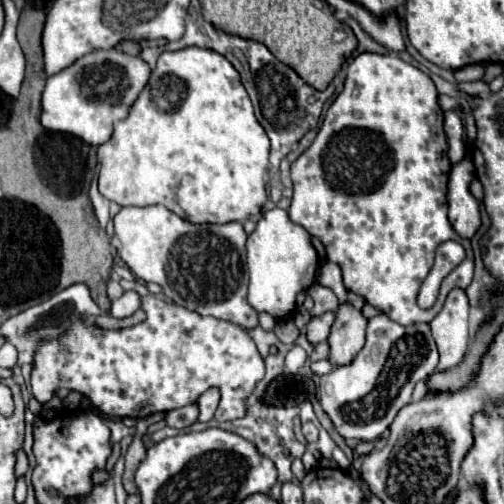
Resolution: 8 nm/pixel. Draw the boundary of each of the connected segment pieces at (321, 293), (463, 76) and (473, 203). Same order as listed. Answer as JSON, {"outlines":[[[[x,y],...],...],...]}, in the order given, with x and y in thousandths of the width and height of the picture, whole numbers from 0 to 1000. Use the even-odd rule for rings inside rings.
{"outlines":[[[[633,562],[613,569],[613,585],[625,597],[625,609],[617,613],[617,625],[641,625],[649,617],[669,617],[669,609],[673,609],[673,593],[665,589],[665,581],[653,569],[641,569]]],[[[931,129],[911,141],[903,141],[907,161],[946,161],[958,153],[958,133],[954,129]]],[[[927,312],[895,335],[891,351],[891,438],[919,474],[935,474],[954,450],[950,403],[931,383],[931,363],[942,351],[938,343],[938,319]]]]}

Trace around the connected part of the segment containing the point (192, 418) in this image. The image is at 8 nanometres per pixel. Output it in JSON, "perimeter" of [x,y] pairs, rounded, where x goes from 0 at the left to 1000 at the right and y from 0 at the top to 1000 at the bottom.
{"perimeter":[[[379,800],[371,808],[359,808],[359,812],[343,812],[331,819],[327,835],[335,847],[347,847],[347,851],[367,851],[375,843],[383,843],[395,827],[395,804],[391,800]]]}

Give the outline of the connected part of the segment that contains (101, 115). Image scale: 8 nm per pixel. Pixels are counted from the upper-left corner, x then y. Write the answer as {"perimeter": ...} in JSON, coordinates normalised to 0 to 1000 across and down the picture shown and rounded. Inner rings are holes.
{"perimeter":[[[232,97],[177,105],[93,157],[81,244],[89,256],[153,268],[177,288],[204,288],[224,264],[224,244],[252,232],[256,212],[292,161],[296,129],[276,113],[260,113]],[[181,177],[192,177],[192,185],[177,185]]]}

